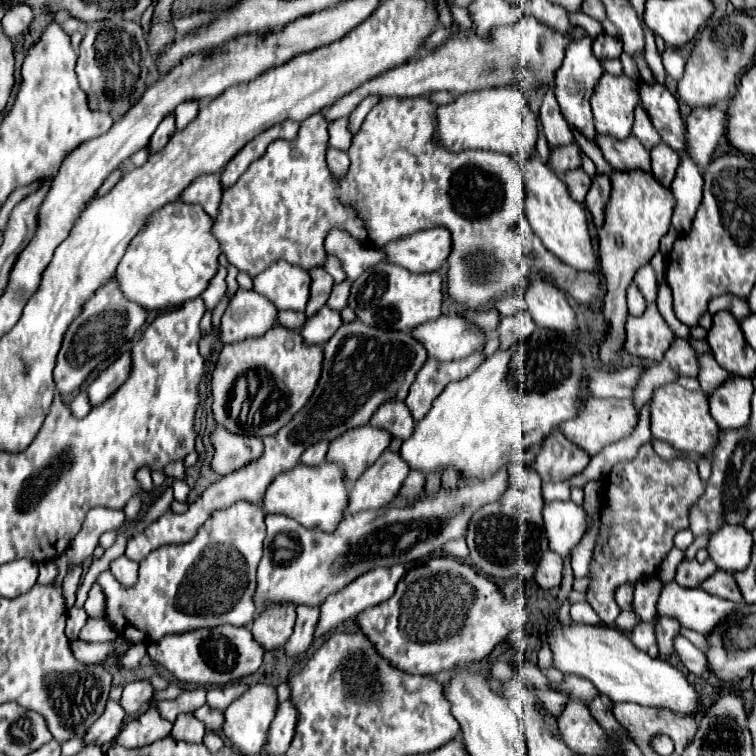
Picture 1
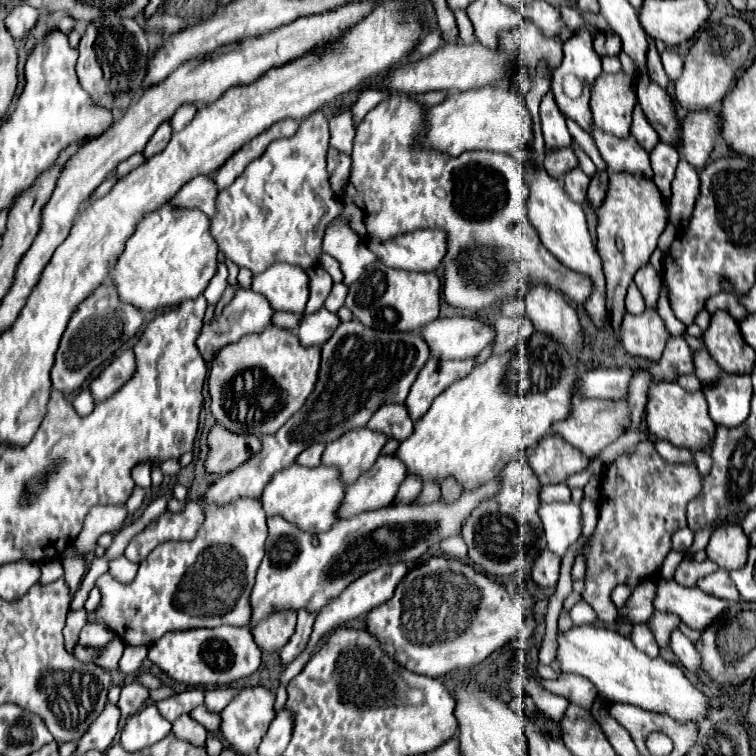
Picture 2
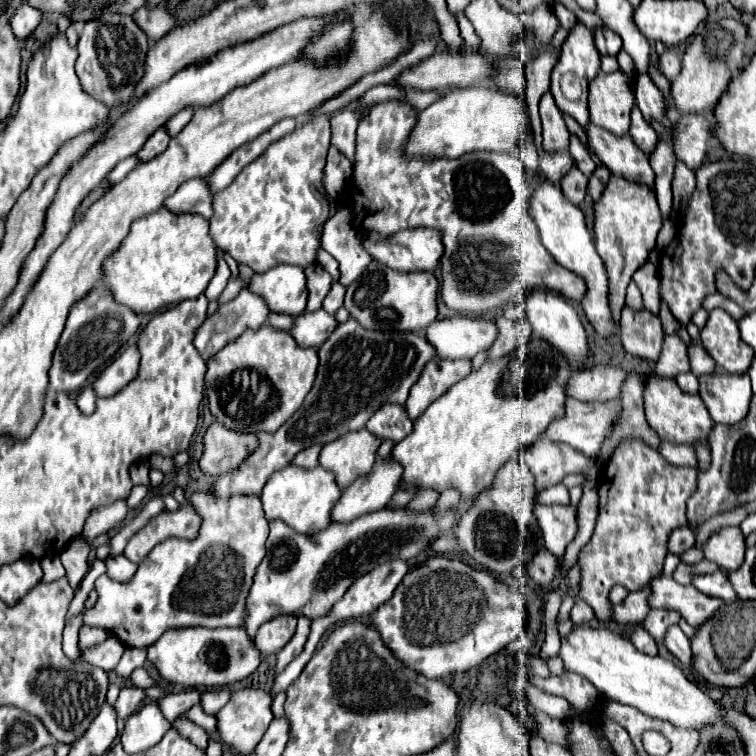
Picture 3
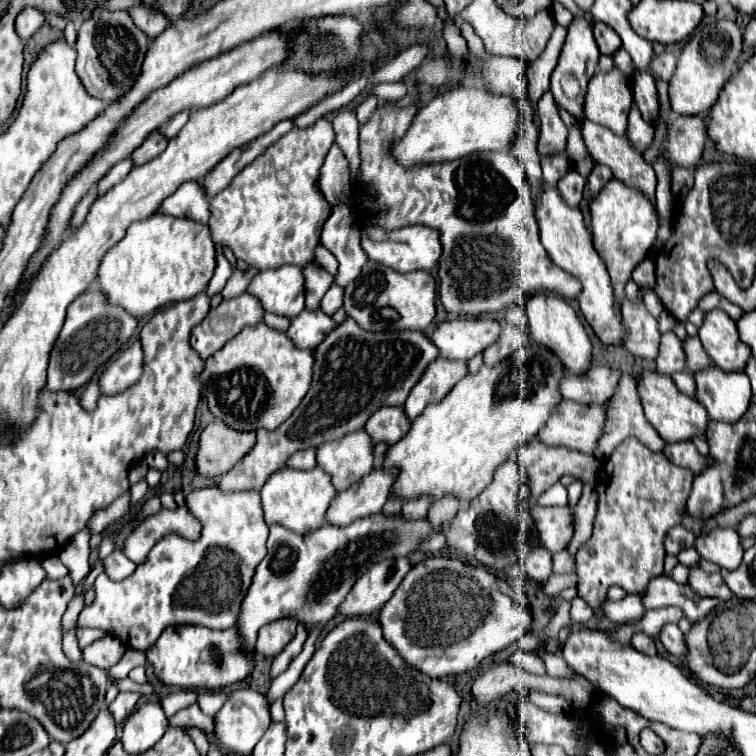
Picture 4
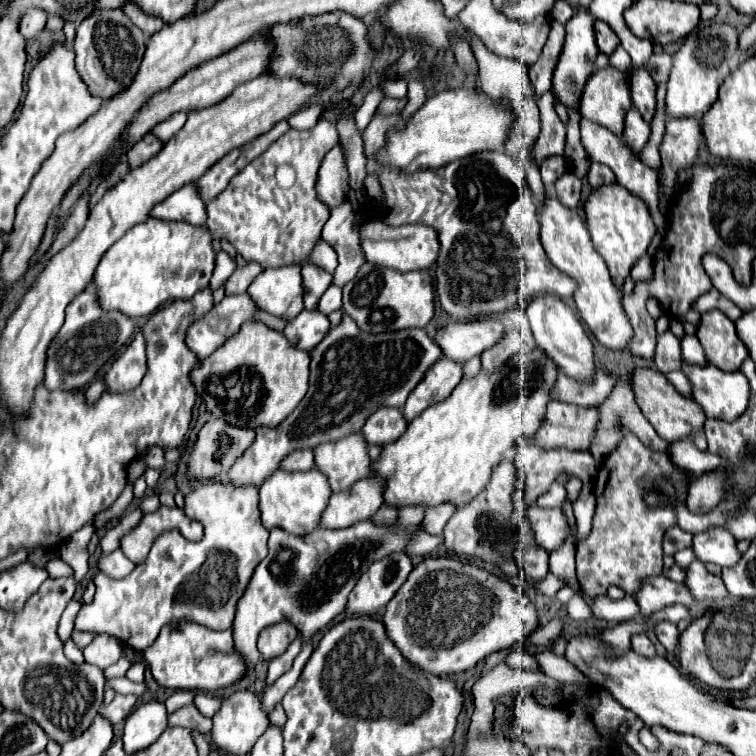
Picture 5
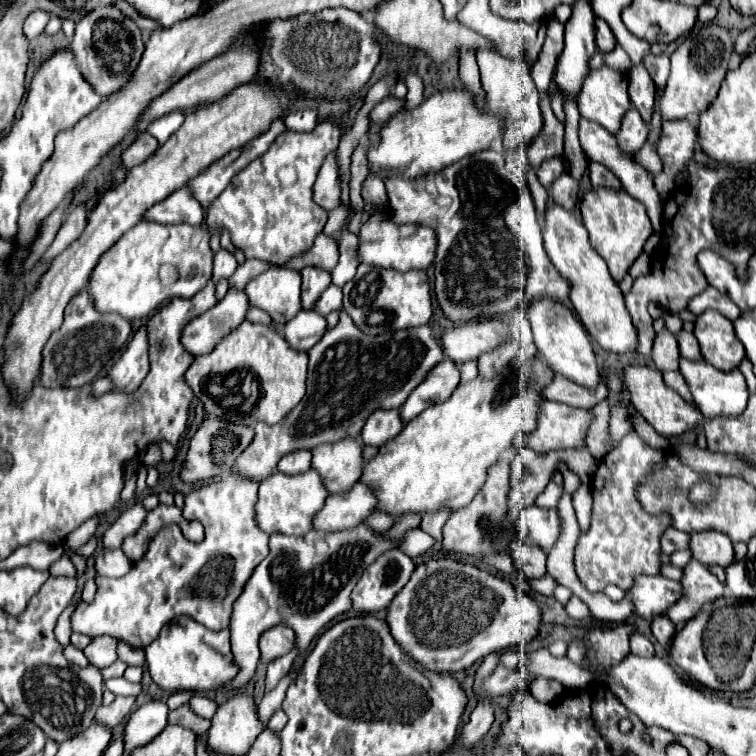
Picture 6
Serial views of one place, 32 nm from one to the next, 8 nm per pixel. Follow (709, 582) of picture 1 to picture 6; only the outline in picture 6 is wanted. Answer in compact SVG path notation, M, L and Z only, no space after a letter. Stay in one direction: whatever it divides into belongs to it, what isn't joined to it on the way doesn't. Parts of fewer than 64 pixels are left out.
M690 560L684 566L681 584L684 594L688 596L668 608L664 614L674 622L688 621L696 612L700 612L706 600L712 602L724 596L724 586L720 584L720 580L698 560Z

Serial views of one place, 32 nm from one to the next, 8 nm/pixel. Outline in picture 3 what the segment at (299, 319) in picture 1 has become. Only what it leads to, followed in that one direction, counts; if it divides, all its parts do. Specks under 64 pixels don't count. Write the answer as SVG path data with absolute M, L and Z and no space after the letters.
M270 314L268 316L268 324L272 328L278 328L278 330L286 330L288 332L292 328L292 322L294 322L294 318L286 316L286 314Z

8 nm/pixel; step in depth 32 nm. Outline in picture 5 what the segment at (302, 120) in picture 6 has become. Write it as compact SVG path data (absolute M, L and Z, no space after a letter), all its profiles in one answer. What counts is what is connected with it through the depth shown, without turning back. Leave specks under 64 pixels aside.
M312 104L312 106L306 106L306 108L300 108L298 112L290 114L286 118L286 122L290 124L290 128L296 128L296 130L310 130L316 126L318 118L320 118L320 112L322 112L322 106L318 104Z

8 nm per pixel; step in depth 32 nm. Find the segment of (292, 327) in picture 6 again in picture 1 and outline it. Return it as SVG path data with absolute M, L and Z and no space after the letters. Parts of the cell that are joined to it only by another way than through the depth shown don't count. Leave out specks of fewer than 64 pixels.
M324 306L320 308L320 312L306 318L304 326L300 328L300 336L306 344L324 344L332 338L340 324L342 324L340 312L334 312L328 306Z

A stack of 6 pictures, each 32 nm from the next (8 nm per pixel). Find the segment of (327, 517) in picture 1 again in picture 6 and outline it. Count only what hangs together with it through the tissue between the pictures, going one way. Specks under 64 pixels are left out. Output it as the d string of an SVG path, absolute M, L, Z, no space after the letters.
M308 470L304 474L288 476L282 472L274 472L266 480L260 482L260 494L256 502L256 524L266 534L286 534L286 536L304 536L304 532L312 530L314 514L324 506L328 492L318 476L318 472Z

